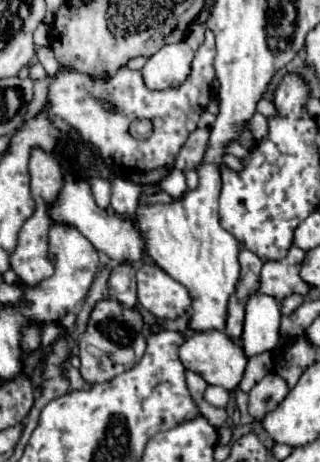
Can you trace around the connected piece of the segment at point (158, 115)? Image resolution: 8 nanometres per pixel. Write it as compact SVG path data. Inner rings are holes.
M206 31L204 45L196 51L192 73L186 83L174 89L152 91L144 85L140 71L122 67L106 83L90 81L82 73L58 71L48 87L46 115L50 121L62 121L96 145L104 163L124 179L138 185L158 185L176 165L176 157L186 143L188 135L196 129L200 113L210 99L210 85L214 81L214 35ZM134 119L150 119L154 123L154 135L146 141L134 139L128 131Z

